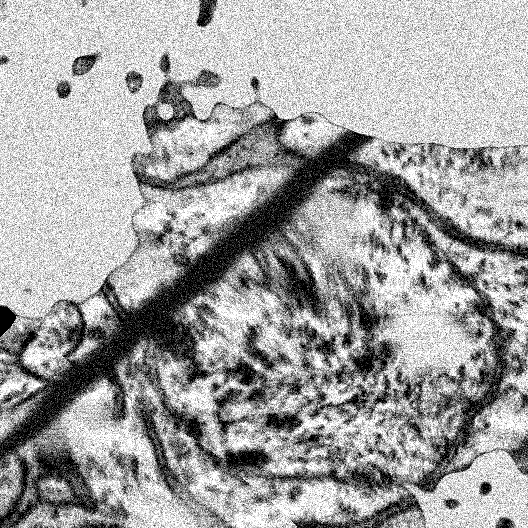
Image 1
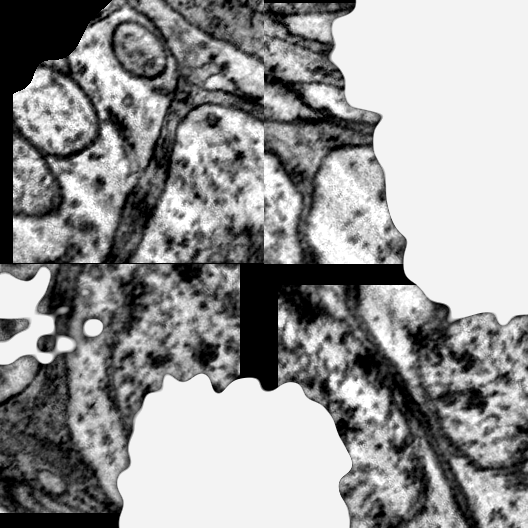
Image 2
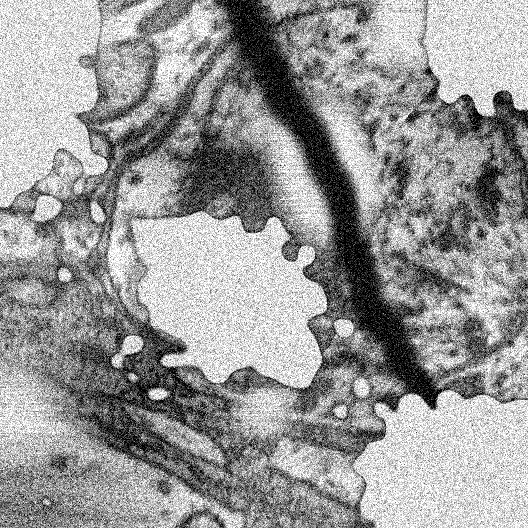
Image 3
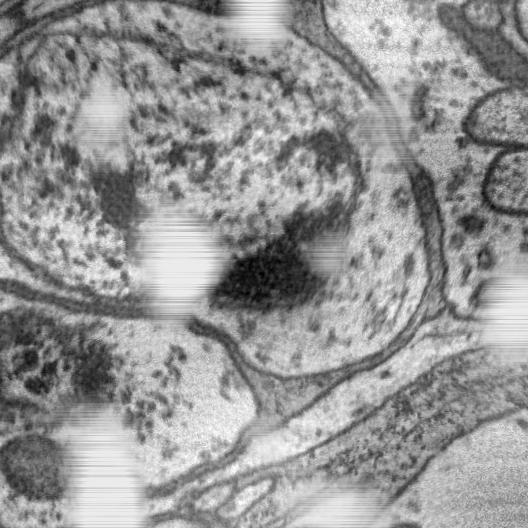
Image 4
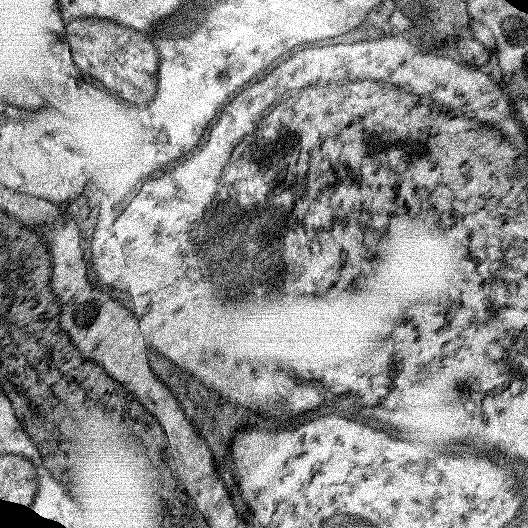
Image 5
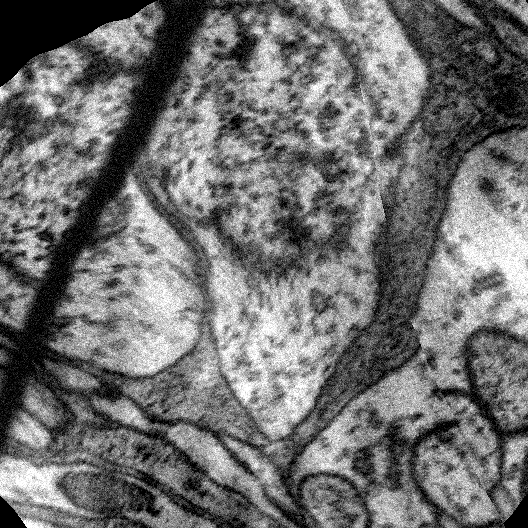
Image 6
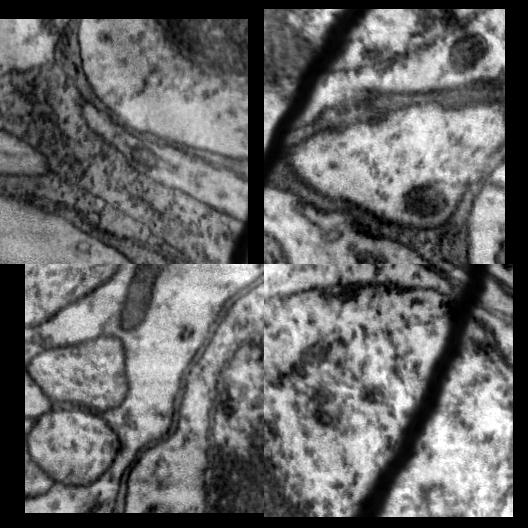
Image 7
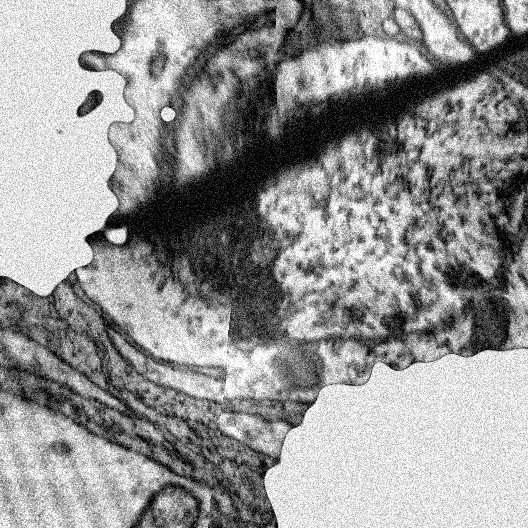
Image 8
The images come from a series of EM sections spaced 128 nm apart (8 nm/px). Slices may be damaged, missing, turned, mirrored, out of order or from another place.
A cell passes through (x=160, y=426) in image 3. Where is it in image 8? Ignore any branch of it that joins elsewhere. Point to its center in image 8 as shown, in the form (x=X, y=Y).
(x=12, y=350)

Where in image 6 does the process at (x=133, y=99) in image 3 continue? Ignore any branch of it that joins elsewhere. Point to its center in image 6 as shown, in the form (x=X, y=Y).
(x=516, y=385)

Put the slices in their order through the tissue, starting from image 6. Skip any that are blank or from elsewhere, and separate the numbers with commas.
6, 2, 4, 1, 5, 7, 8, 3

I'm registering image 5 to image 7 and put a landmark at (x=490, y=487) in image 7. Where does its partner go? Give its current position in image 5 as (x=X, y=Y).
(x=510, y=365)

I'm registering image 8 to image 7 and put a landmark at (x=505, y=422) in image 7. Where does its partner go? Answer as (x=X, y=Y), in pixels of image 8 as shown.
(x=505, y=167)

